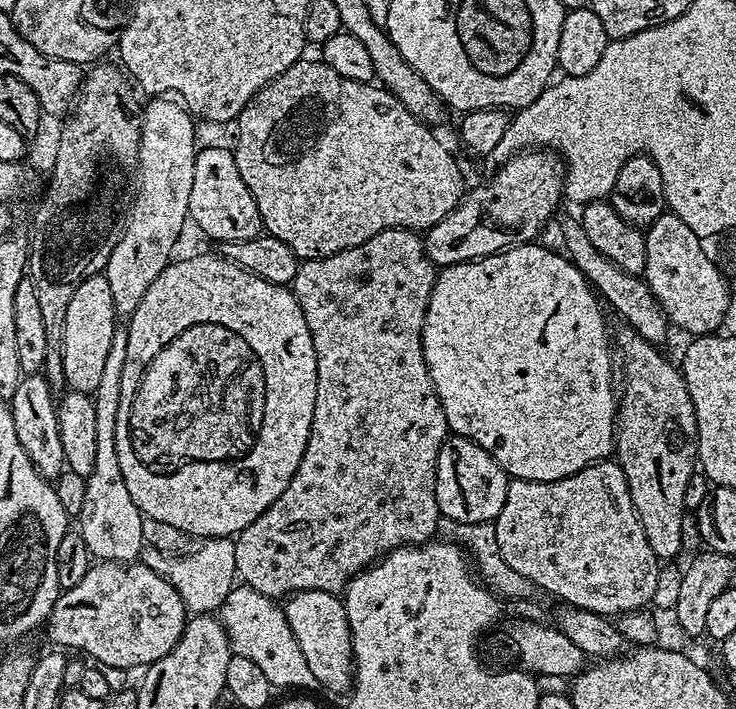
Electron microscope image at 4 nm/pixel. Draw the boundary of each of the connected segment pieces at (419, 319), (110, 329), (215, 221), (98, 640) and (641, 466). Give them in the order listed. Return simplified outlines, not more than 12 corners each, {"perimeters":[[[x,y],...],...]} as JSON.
{"perimeters":[[[413,229],[303,261],[318,362],[258,594],[340,594],[442,517]],[[110,282],[66,310],[64,382],[95,392],[117,323]],[[231,147],[197,151],[188,215],[210,239],[261,235]],[[96,562],[57,596],[53,645],[127,670],[190,619],[164,576]],[[620,326],[614,460],[650,550],[682,552],[698,468],[683,371]]]}

